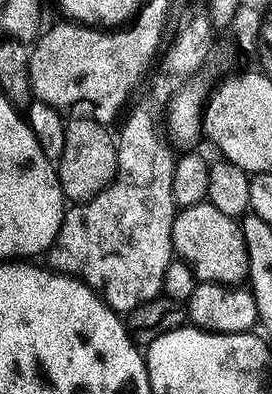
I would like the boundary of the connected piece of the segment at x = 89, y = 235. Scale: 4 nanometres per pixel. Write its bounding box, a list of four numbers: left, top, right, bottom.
[45,107,177,313]

